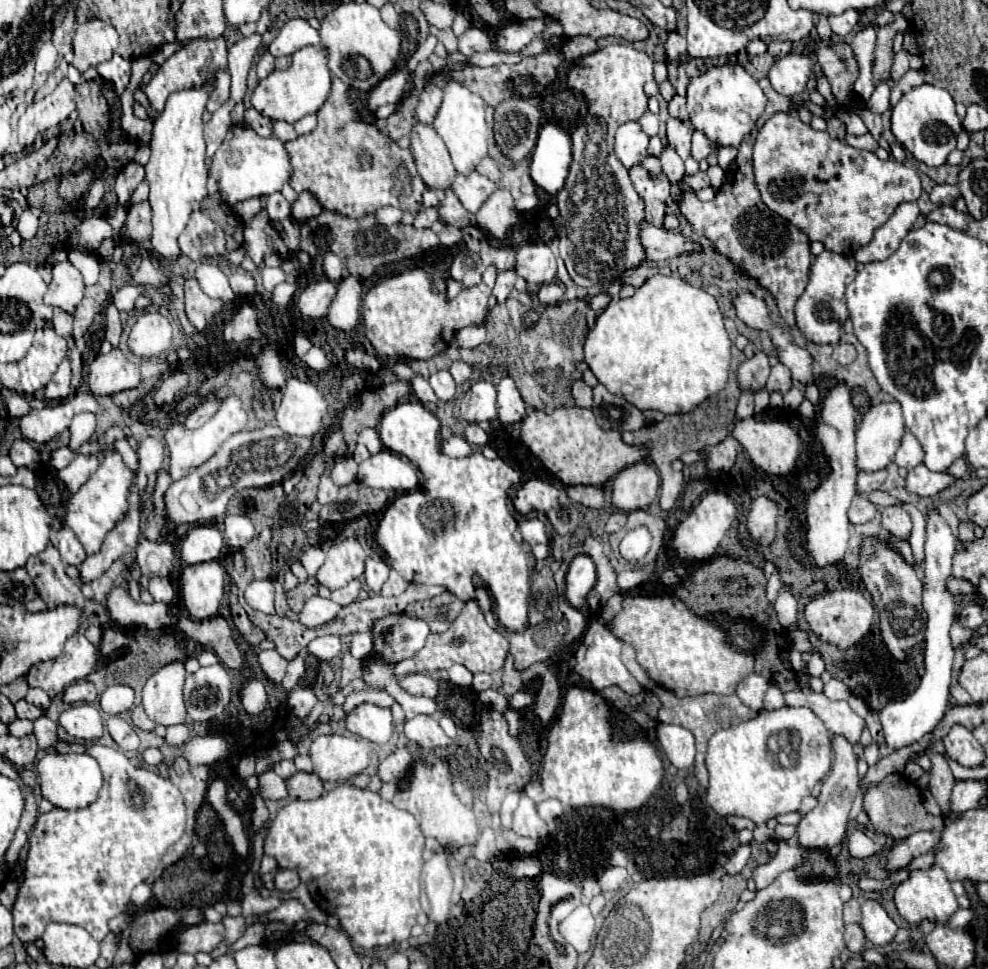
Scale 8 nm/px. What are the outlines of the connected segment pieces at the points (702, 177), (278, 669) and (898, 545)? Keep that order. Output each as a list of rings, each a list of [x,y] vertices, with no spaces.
[[[698,172],[698,174],[692,174],[692,176],[684,174],[682,184],[684,184],[686,188],[690,188],[690,190],[698,192],[698,190],[702,190],[702,188],[710,186],[710,180],[708,180],[708,174],[706,174],[706,172]]]
[[[260,650],[258,652],[258,662],[262,666],[262,670],[266,672],[266,676],[274,682],[280,684],[280,680],[284,678],[284,672],[286,672],[286,666],[288,662],[276,652],[276,650]]]
[[[888,536],[888,542],[900,552],[900,556],[902,556],[908,564],[912,564],[912,550],[910,550],[910,544],[908,544],[908,542],[900,542],[900,540],[892,538],[892,536]]]

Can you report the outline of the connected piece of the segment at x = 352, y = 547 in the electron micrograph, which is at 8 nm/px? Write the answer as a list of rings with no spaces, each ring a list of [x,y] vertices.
[[[346,538],[326,552],[326,562],[318,570],[316,580],[328,590],[344,588],[350,580],[364,574],[366,552],[356,538]]]

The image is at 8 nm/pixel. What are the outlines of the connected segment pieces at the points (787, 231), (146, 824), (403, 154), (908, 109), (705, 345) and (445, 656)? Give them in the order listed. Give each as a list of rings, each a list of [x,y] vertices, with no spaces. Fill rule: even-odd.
[[[758,128],[742,140],[736,160],[726,170],[726,182],[718,188],[712,202],[700,202],[694,192],[684,192],[680,200],[682,214],[692,224],[694,232],[714,242],[716,250],[734,260],[748,276],[768,288],[778,304],[778,312],[786,324],[794,324],[794,306],[808,284],[810,274],[810,242],[796,226],[776,216],[760,198],[752,174],[752,142]]]
[[[94,744],[88,748],[88,754],[98,760],[104,774],[104,788],[100,790],[98,800],[82,810],[54,808],[48,814],[40,814],[30,834],[24,880],[12,906],[14,930],[22,942],[42,938],[50,922],[82,926],[96,942],[102,942],[110,932],[108,920],[122,914],[130,904],[132,888],[158,868],[162,854],[184,834],[186,806],[182,792],[172,782],[162,780],[156,772],[142,772],[130,758],[114,748]]]
[[[332,78],[332,90],[324,106],[318,110],[318,126],[314,128],[314,132],[286,142],[286,150],[292,162],[292,188],[296,192],[312,192],[318,198],[318,202],[328,210],[342,212],[348,218],[360,218],[384,206],[396,206],[412,214],[416,214],[422,206],[422,192],[426,190],[426,184],[416,172],[410,150],[398,148],[372,124],[358,120],[354,106],[348,102],[348,86],[338,78]]]
[[[922,84],[910,92],[906,92],[900,102],[892,108],[892,132],[896,140],[912,152],[912,156],[926,166],[938,168],[946,164],[948,154],[956,148],[956,134],[960,132],[962,124],[954,110],[952,96],[938,86]]]
[[[660,274],[652,276],[632,298],[610,302],[610,306],[598,314],[584,342],[586,364],[600,384],[612,394],[624,396],[642,412],[690,412],[726,386],[736,361],[733,355],[738,349],[730,337],[742,334],[738,322],[744,323],[737,320],[737,316],[736,320],[724,316],[722,322],[718,307],[720,309],[710,294],[694,288],[688,280]]]
[[[468,600],[458,618],[450,624],[450,628],[442,634],[430,634],[426,640],[426,646],[412,658],[404,660],[394,666],[396,676],[406,676],[414,672],[436,672],[436,670],[448,670],[452,664],[466,666],[472,674],[476,672],[496,672],[502,670],[504,658],[508,654],[508,640],[494,628],[490,628],[484,620],[482,610],[478,608],[476,600]]]

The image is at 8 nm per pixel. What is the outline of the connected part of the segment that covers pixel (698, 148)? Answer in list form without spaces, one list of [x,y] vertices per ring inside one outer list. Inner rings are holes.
[[[694,132],[692,136],[692,158],[694,160],[702,160],[702,158],[708,158],[710,154],[716,154],[720,150],[720,144],[710,140],[704,132]]]

